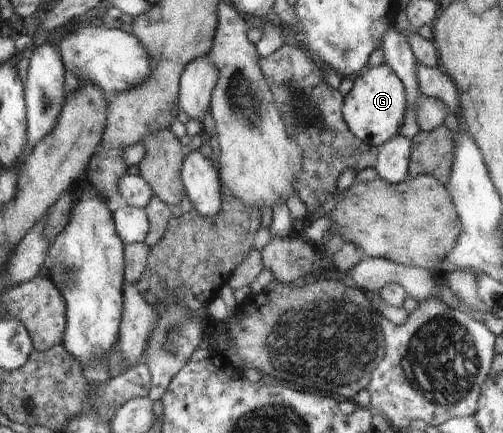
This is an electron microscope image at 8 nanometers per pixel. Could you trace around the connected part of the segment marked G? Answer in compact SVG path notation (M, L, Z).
M388 65L368 68L364 75L356 78L350 93L343 97L341 111L348 130L355 137L365 144L379 148L388 139L399 135L404 125L408 111L404 83Z

